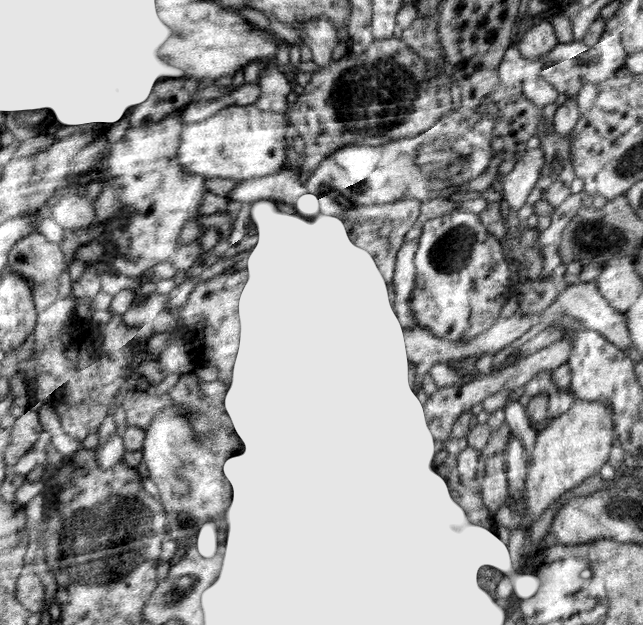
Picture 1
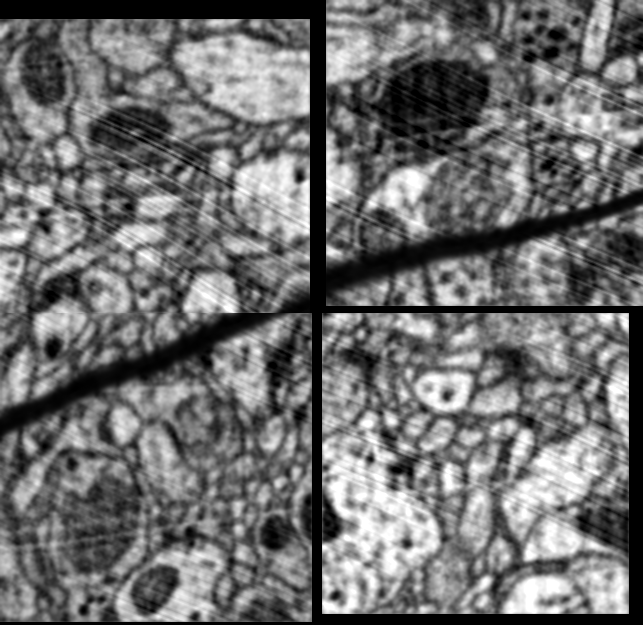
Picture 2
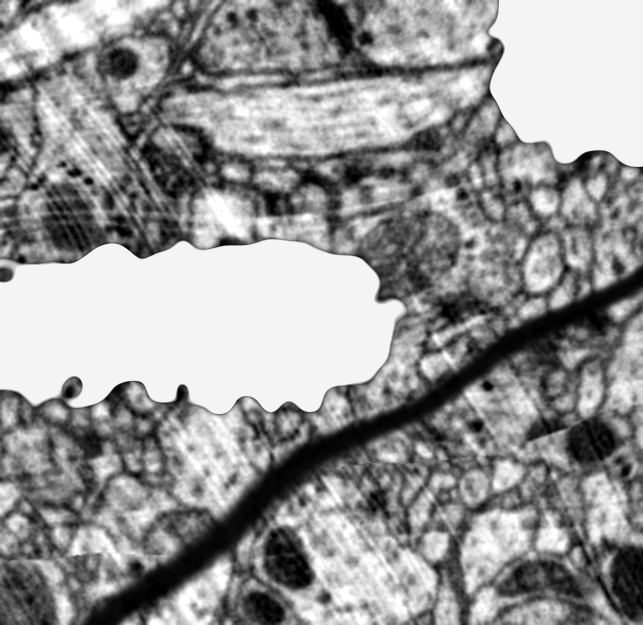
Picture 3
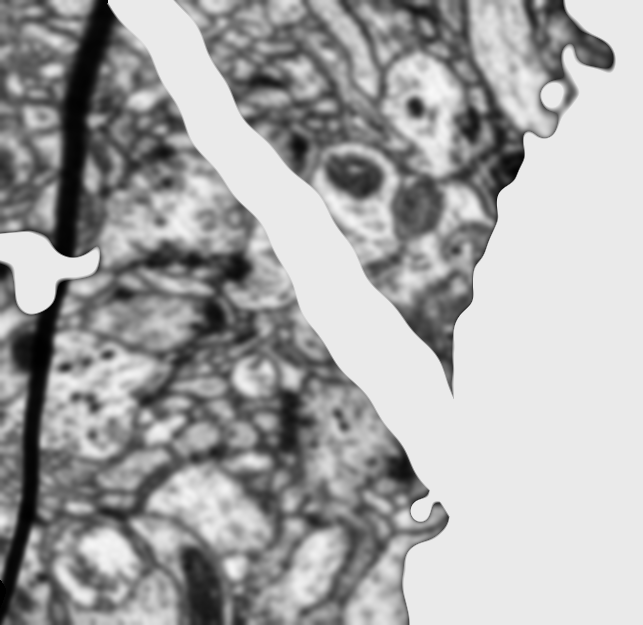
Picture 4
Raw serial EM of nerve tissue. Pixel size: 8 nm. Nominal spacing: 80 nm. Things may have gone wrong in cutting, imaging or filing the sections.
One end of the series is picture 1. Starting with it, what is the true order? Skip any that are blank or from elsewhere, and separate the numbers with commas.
1, 2, 4, 3

